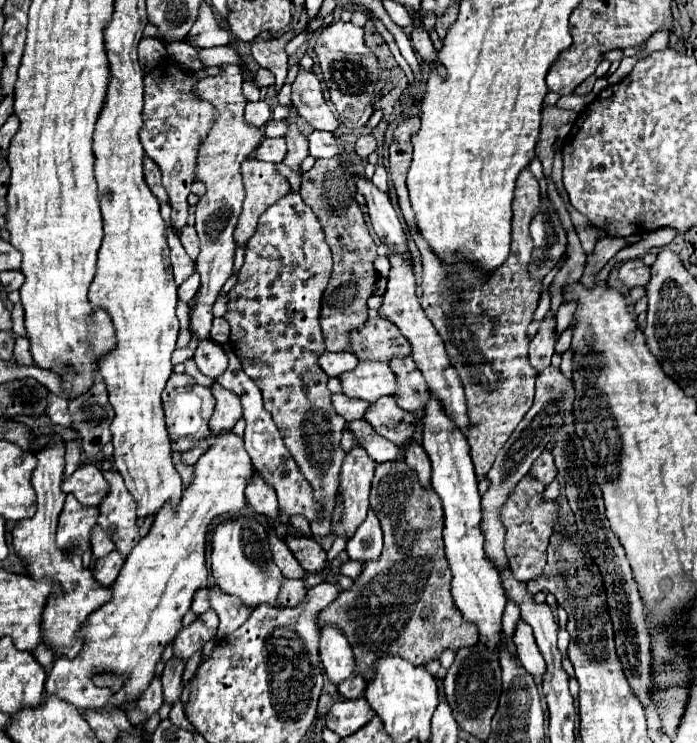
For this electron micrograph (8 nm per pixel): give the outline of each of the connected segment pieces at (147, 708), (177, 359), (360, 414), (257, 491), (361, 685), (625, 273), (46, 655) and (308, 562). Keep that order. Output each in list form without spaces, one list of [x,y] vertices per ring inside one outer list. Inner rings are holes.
[[[154,677],[150,687],[146,689],[146,695],[142,695],[136,703],[138,711],[146,717],[154,715],[160,707],[162,707],[162,683],[160,683],[160,677]]]
[[[192,347],[176,348],[172,354],[171,362],[173,365],[184,363],[194,355],[195,349]]]
[[[334,393],[332,395],[332,401],[334,401],[334,409],[338,415],[342,415],[348,423],[350,421],[358,421],[358,419],[364,419],[370,403],[368,401],[362,401],[362,399],[350,399],[342,393]]]
[[[254,475],[252,481],[250,481],[250,485],[246,487],[246,499],[248,499],[248,505],[254,509],[254,513],[266,515],[266,517],[274,519],[276,523],[280,521],[276,493],[258,475]]]
[[[360,675],[352,677],[350,681],[346,681],[342,685],[342,689],[340,689],[340,693],[344,697],[348,697],[348,699],[360,699],[360,697],[364,697],[364,691],[366,691],[366,681]]]
[[[630,259],[624,261],[618,269],[618,281],[626,287],[626,289],[634,289],[634,287],[644,287],[650,281],[650,267],[646,267],[642,263],[642,259]]]
[[[40,643],[34,651],[34,657],[36,657],[36,661],[48,671],[50,667],[52,667],[52,661],[54,661],[54,651],[48,647],[48,645],[44,645],[44,643]]]
[[[290,537],[286,539],[288,549],[298,559],[300,567],[306,573],[322,573],[326,567],[326,551],[318,545],[316,539],[310,537]]]

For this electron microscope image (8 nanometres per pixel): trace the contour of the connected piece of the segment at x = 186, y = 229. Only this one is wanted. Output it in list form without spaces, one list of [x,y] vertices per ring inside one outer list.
[[[184,225],[184,227],[180,229],[180,241],[182,241],[186,253],[188,253],[192,259],[196,259],[200,249],[198,249],[198,235],[196,235],[196,229],[194,229],[192,225]]]

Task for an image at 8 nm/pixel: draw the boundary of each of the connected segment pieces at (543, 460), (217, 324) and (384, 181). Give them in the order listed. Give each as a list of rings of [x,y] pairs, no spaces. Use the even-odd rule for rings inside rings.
[[[552,450],[543,451],[529,471],[530,475],[534,475],[536,479],[542,479],[546,485],[554,481],[556,473],[558,469],[556,469]]]
[[[216,317],[216,319],[212,321],[210,337],[222,345],[222,343],[228,341],[228,335],[230,335],[230,325],[228,325],[228,321],[226,321],[224,317]]]
[[[376,165],[376,173],[374,173],[374,177],[372,177],[372,183],[374,183],[380,191],[388,193],[388,173],[386,173],[384,165]]]

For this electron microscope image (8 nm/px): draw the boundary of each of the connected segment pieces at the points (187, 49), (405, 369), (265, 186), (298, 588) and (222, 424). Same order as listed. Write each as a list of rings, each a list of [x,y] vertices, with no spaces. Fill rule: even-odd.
[[[172,41],[172,43],[166,45],[166,51],[168,51],[168,55],[170,55],[172,59],[176,59],[178,63],[186,65],[186,67],[192,69],[192,71],[202,71],[202,69],[206,69],[206,67],[200,65],[202,61],[198,59],[198,51],[196,51],[190,43],[186,43],[186,41]]]
[[[412,357],[394,358],[388,364],[396,373],[398,381],[398,389],[394,393],[396,403],[406,411],[416,411],[426,407],[430,399],[430,389]]]
[[[246,159],[242,163],[242,181],[246,199],[234,231],[238,245],[246,245],[256,229],[258,217],[290,191],[288,179],[276,173],[276,167],[272,163],[262,163],[258,159]]]
[[[284,579],[282,581],[282,593],[280,593],[280,601],[286,607],[298,607],[304,597],[306,597],[306,583],[304,579]]]
[[[218,381],[212,383],[210,391],[216,399],[216,407],[210,417],[210,429],[214,433],[220,433],[222,429],[232,429],[234,423],[242,417],[242,405],[238,401],[238,395],[224,389]]]

